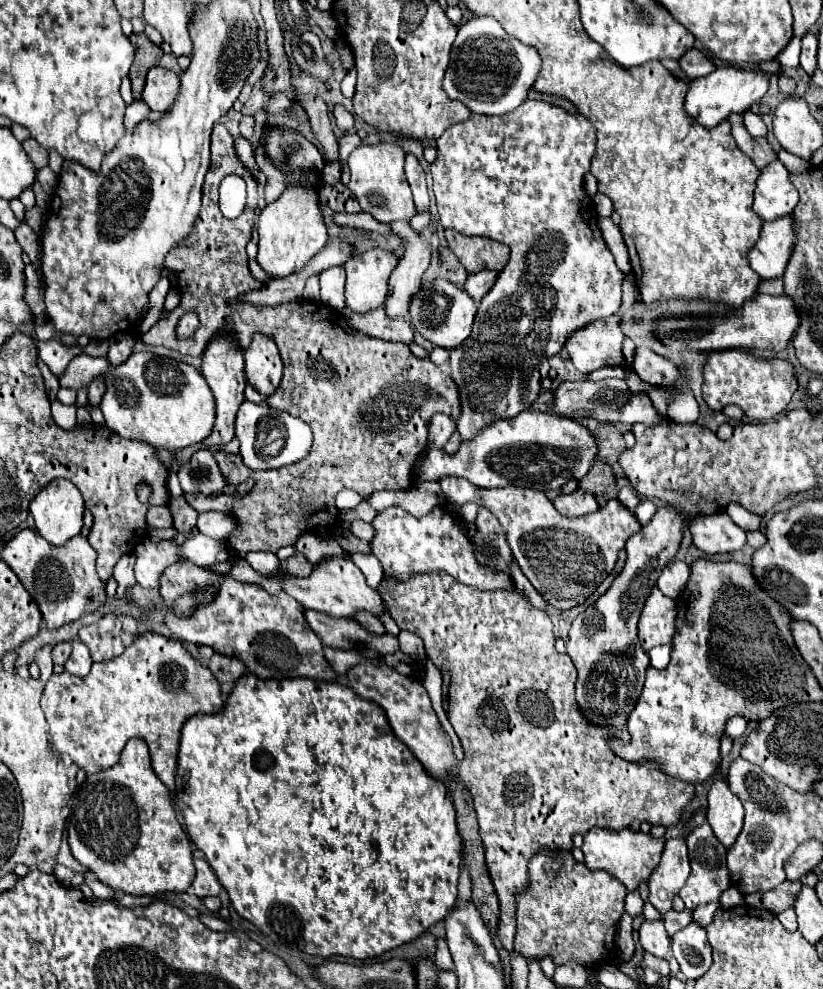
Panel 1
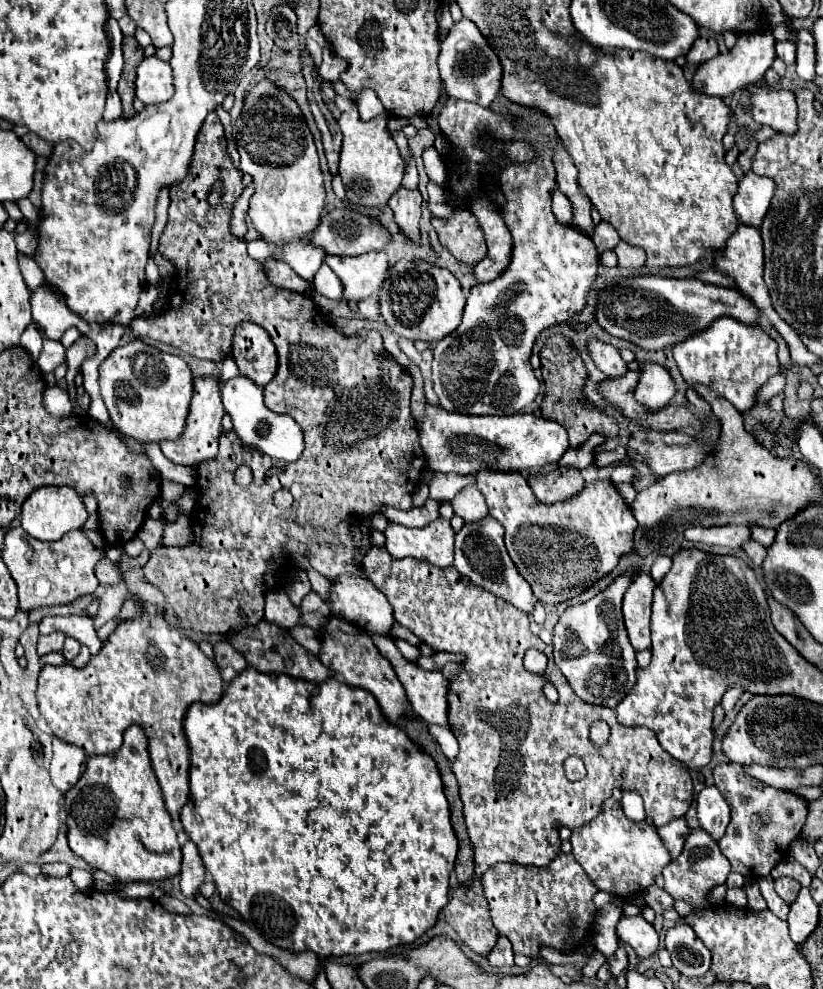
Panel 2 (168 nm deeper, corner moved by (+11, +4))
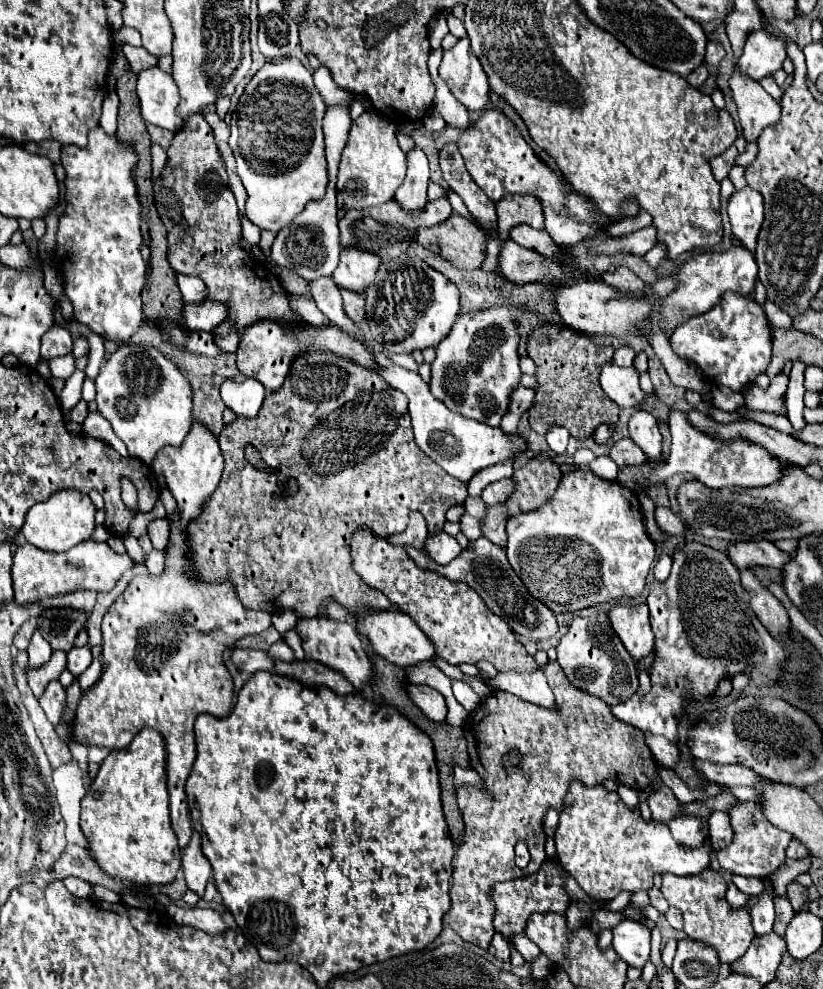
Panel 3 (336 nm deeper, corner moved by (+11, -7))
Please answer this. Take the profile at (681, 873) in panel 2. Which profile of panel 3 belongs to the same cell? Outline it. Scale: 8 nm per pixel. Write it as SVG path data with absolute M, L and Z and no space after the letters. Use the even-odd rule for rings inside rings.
M703 870L697 876L675 876L675 874L663 874L663 886L661 892L665 900L679 908L683 914L683 932L689 938L699 938L705 942L711 942L711 946L717 948L721 962L735 962L739 960L751 940L755 938L755 932L751 928L751 916L749 912L735 912L729 902L725 900L727 882L723 876L715 870Z

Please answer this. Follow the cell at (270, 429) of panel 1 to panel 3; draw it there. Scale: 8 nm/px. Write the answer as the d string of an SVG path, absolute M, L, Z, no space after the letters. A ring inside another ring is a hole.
M251 376L229 378L221 384L221 400L237 416L253 418L265 400L265 388Z

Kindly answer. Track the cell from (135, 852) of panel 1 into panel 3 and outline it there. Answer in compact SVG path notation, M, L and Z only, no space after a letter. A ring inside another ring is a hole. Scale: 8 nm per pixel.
M141 730L127 748L113 750L101 764L99 774L81 802L81 830L89 840L89 852L99 862L99 866L131 884L169 884L175 880L177 870L181 868L181 852L177 846L175 832L169 820L169 792L167 792L167 750L163 736L153 730Z

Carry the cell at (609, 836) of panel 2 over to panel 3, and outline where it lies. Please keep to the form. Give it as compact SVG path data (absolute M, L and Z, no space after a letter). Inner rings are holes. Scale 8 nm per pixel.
M571 780L563 798L555 844L559 864L571 872L579 886L595 900L613 900L623 890L649 890L655 874L671 872L677 876L691 876L711 866L709 842L699 848L681 846L673 840L663 822L645 822L639 806L629 808L617 792L609 792L599 784L589 788L581 780Z

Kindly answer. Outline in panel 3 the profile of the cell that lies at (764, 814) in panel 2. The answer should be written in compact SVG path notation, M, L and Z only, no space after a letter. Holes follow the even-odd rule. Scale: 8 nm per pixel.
M755 802L733 804L729 816L731 816L731 826L735 830L735 836L727 848L723 848L715 854L721 868L727 872L739 874L739 876L757 876L761 880L769 878L785 862L785 850L793 836L771 826L767 822L767 818L763 818L763 812L759 810L759 806Z

